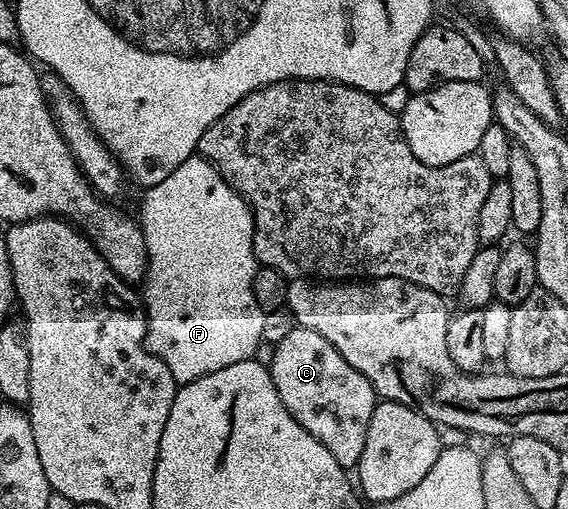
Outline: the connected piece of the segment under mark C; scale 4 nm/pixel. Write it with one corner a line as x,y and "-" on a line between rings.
298,326
276,345
270,369
277,394
289,414
337,458
343,469
354,469
365,450
369,422
377,403
377,393
369,378
353,370
321,334

